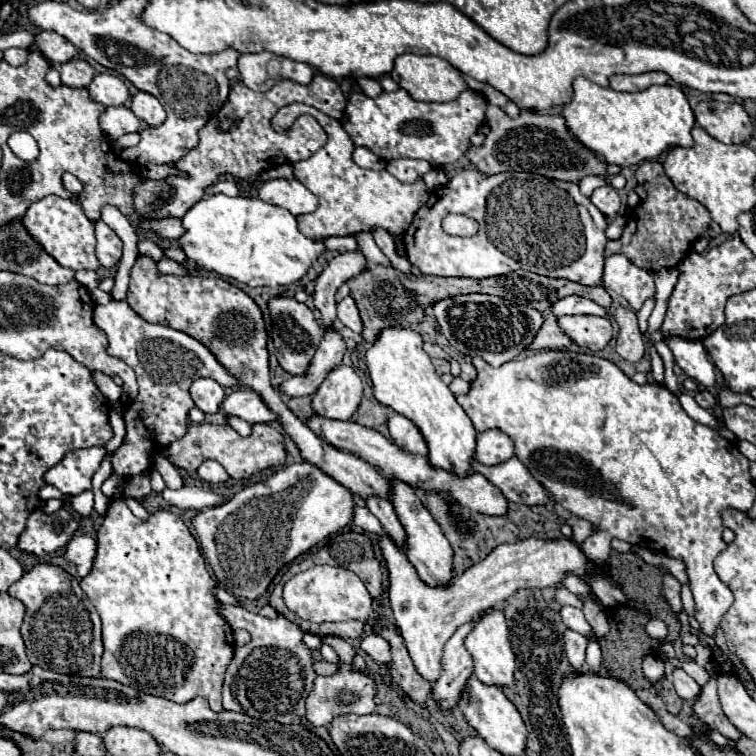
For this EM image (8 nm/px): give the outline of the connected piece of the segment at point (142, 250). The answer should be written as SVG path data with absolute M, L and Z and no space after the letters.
M141 239L137 243L137 255L151 257L155 263L159 263L161 261L161 247L157 243L153 243L151 239Z

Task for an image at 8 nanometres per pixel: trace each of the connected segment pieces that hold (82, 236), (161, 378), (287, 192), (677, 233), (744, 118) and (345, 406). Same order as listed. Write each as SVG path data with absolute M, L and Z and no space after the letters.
M47 195L41 201L35 201L27 209L27 213L23 217L23 225L27 227L31 237L35 237L43 245L43 249L47 249L47 253L51 253L55 257L55 261L59 261L59 265L69 267L73 271L79 271L79 269L97 271L101 267L101 263L95 257L93 223L85 217L83 209L77 201Z
M111 299L107 305L97 305L93 319L95 325L109 337L107 353L125 361L135 371L139 383L139 397L125 407L127 437L111 457L115 473L121 477L131 477L151 469L149 455L153 451L167 447L187 433L187 411L193 407L193 401L189 397L193 379L219 379L223 389L233 389L237 385L237 379L215 359L215 355L203 343L183 331L147 323L127 305L127 301Z
M269 179L257 187L257 197L265 203L287 209L291 215L313 213L317 197L297 179Z
M643 161L635 171L635 179L647 191L647 199L635 207L633 217L627 221L621 239L607 243L607 255L623 253L641 269L659 271L663 267L677 267L697 239L713 239L721 235L719 225L711 219L707 209L699 201L687 197L685 193L679 193L673 187L671 179L665 175L659 161Z
M701 101L693 109L697 125L721 143L743 143L753 133L753 123L739 103Z
M339 365L325 377L311 399L311 407L319 417L349 421L357 411L361 397L363 385L359 375L351 367Z

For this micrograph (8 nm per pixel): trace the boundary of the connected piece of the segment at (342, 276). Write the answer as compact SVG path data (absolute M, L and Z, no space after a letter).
M361 251L341 253L335 255L323 269L323 273L315 281L315 293L313 303L315 309L321 313L321 325L323 329L331 329L337 315L335 315L335 291L339 285L343 285L347 279L359 275L367 267L367 259Z

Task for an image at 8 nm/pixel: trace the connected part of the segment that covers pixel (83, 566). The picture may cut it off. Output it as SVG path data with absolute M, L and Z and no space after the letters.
M75 535L69 541L63 557L67 561L71 561L71 563L77 565L79 577L85 577L91 571L91 567L93 567L93 559L95 559L95 539L89 537L89 535Z

